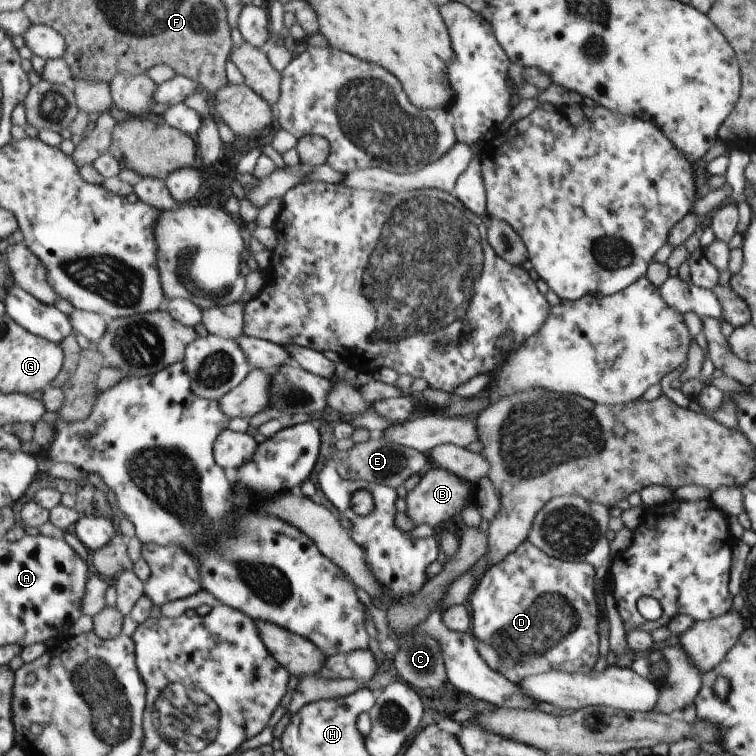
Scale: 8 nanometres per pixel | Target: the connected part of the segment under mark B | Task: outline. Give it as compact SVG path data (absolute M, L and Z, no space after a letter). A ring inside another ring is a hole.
M429 464L421 473L417 486L406 492L405 516L413 522L413 526L427 524L432 529L445 520L452 518L454 515L460 515L464 512L471 502L472 484L469 484L459 475L453 474L452 471L445 470L444 467Z

